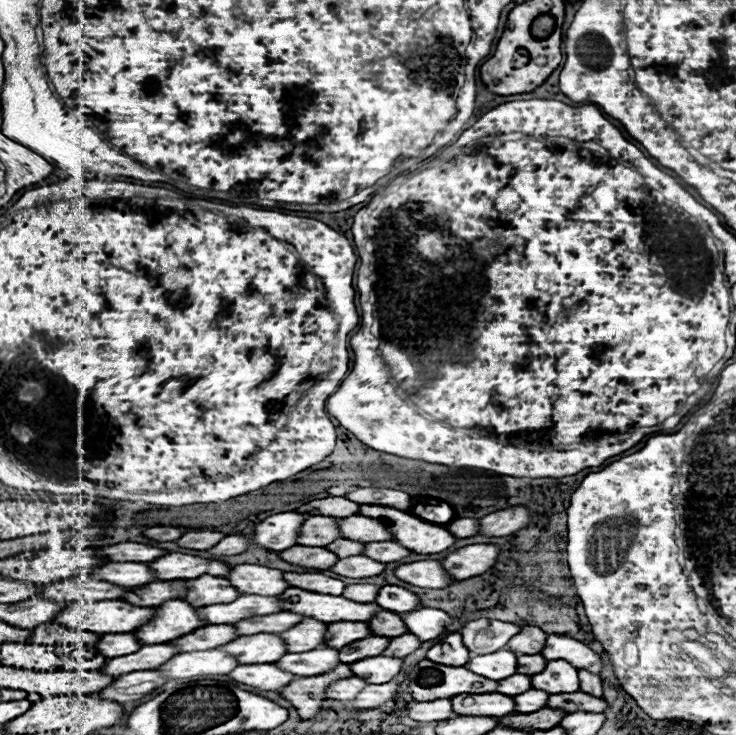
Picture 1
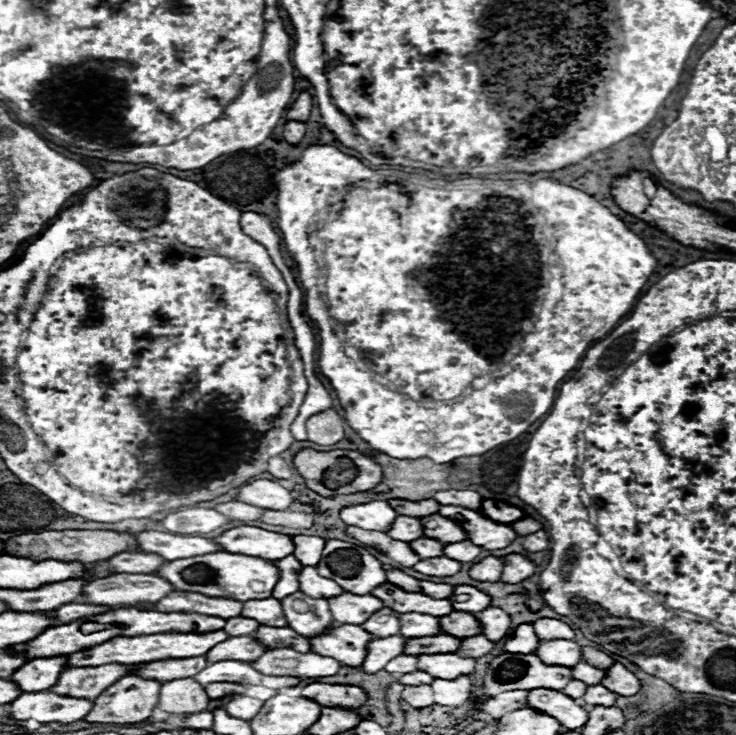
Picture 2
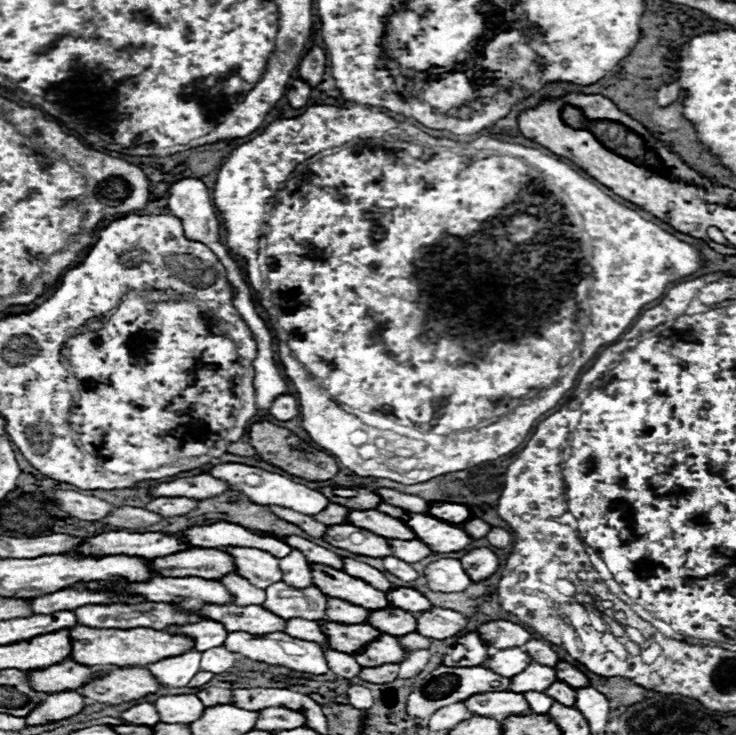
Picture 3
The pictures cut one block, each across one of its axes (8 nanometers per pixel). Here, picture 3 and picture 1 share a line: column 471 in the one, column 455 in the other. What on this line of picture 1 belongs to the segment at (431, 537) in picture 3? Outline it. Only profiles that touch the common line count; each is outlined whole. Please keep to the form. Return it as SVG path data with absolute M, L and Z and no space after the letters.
M361 505L362 516L372 516L384 524L388 524L394 540L404 544L408 550L418 554L438 554L454 546L456 538L438 524L420 520L410 512L400 512L396 508L378 505Z

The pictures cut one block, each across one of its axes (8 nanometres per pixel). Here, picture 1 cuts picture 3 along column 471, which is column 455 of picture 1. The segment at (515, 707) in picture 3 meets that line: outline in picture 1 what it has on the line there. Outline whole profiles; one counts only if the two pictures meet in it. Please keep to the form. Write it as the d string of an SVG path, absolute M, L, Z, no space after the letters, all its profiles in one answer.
M497 692L488 694L460 694L452 698L454 712L460 716L494 716L502 718L514 712L516 702L512 696Z

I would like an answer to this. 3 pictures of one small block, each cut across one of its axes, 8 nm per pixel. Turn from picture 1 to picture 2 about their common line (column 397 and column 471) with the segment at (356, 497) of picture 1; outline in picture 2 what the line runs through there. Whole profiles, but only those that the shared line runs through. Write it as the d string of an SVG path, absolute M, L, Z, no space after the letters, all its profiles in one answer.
M445 490L436 492L434 500L440 502L442 506L454 504L454 506L464 506L464 508L478 510L482 506L484 498L478 492L472 492L472 490Z

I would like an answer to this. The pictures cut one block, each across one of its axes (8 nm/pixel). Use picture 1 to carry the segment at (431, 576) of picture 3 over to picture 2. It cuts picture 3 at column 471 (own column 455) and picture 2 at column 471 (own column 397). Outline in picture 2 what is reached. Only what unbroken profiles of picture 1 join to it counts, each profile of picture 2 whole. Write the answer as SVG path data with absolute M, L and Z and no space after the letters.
M488 556L470 568L470 576L480 582L498 582L502 570L504 570L504 560L496 556Z

